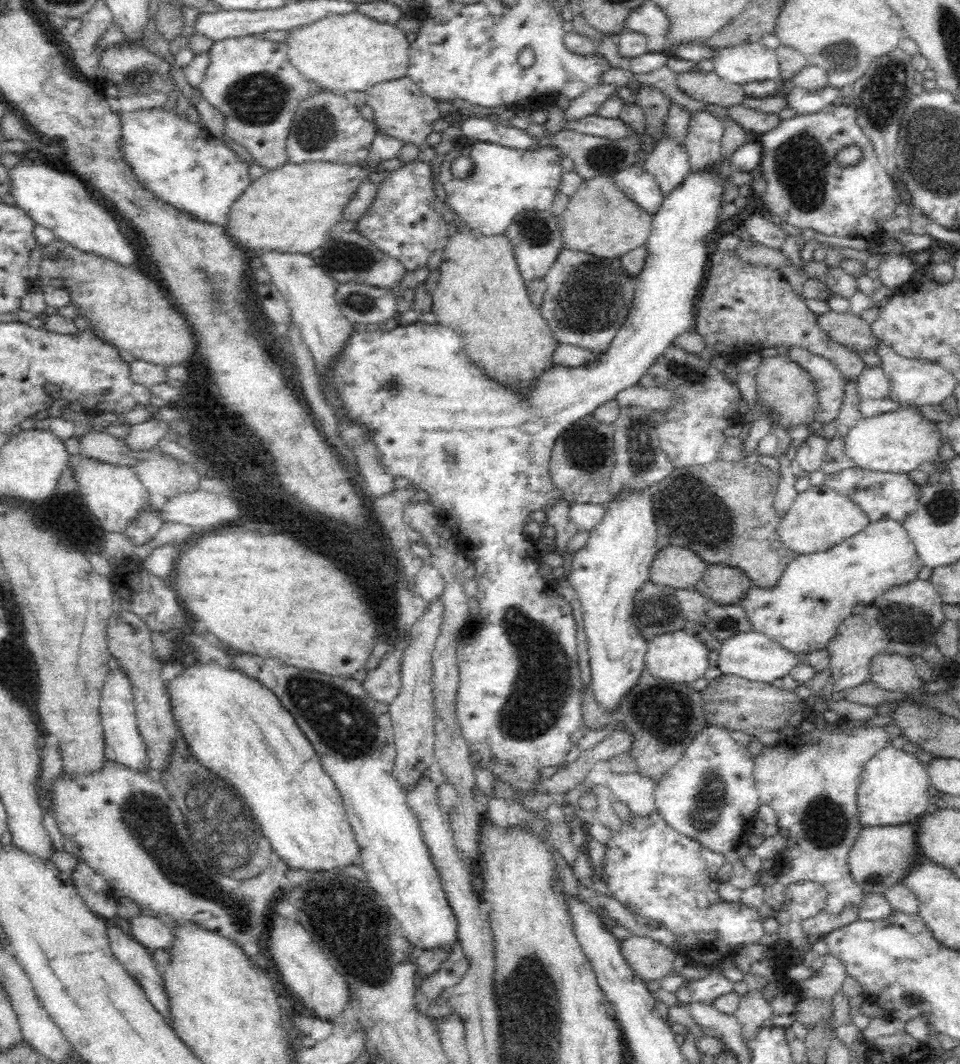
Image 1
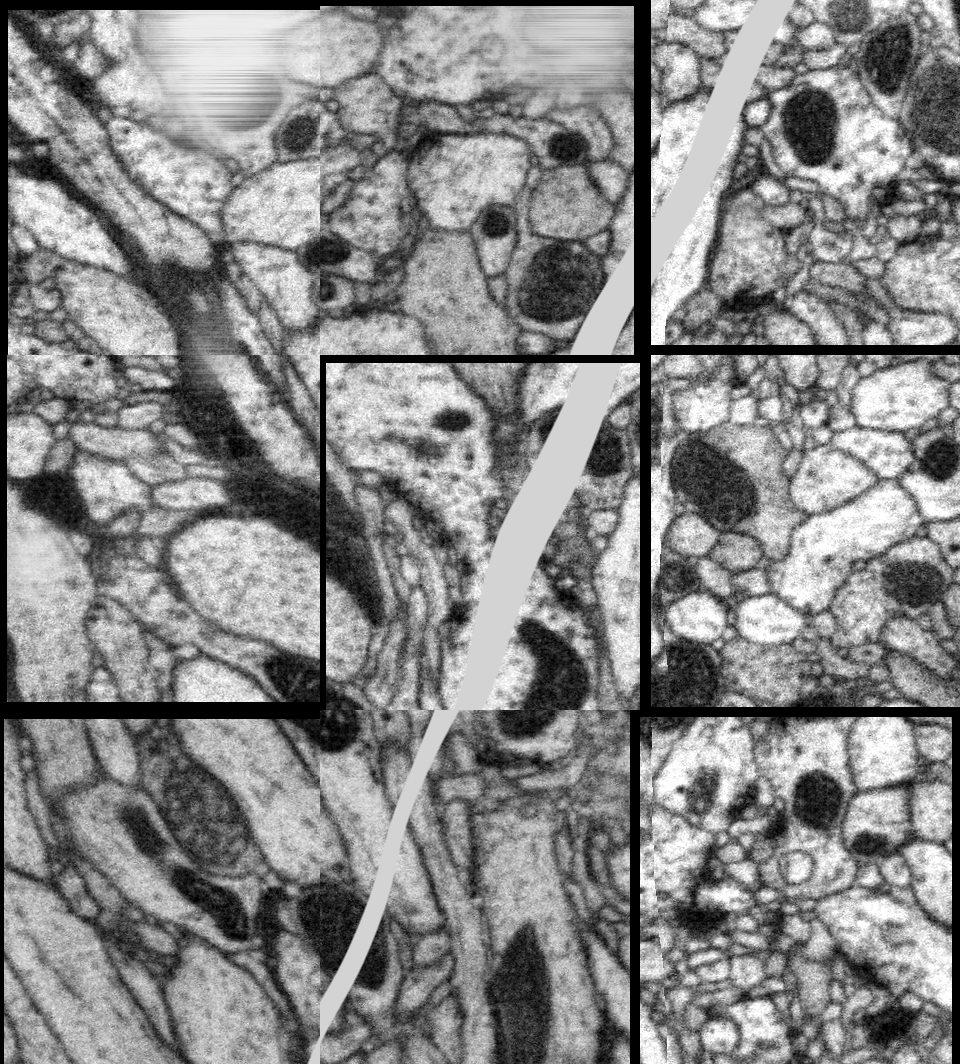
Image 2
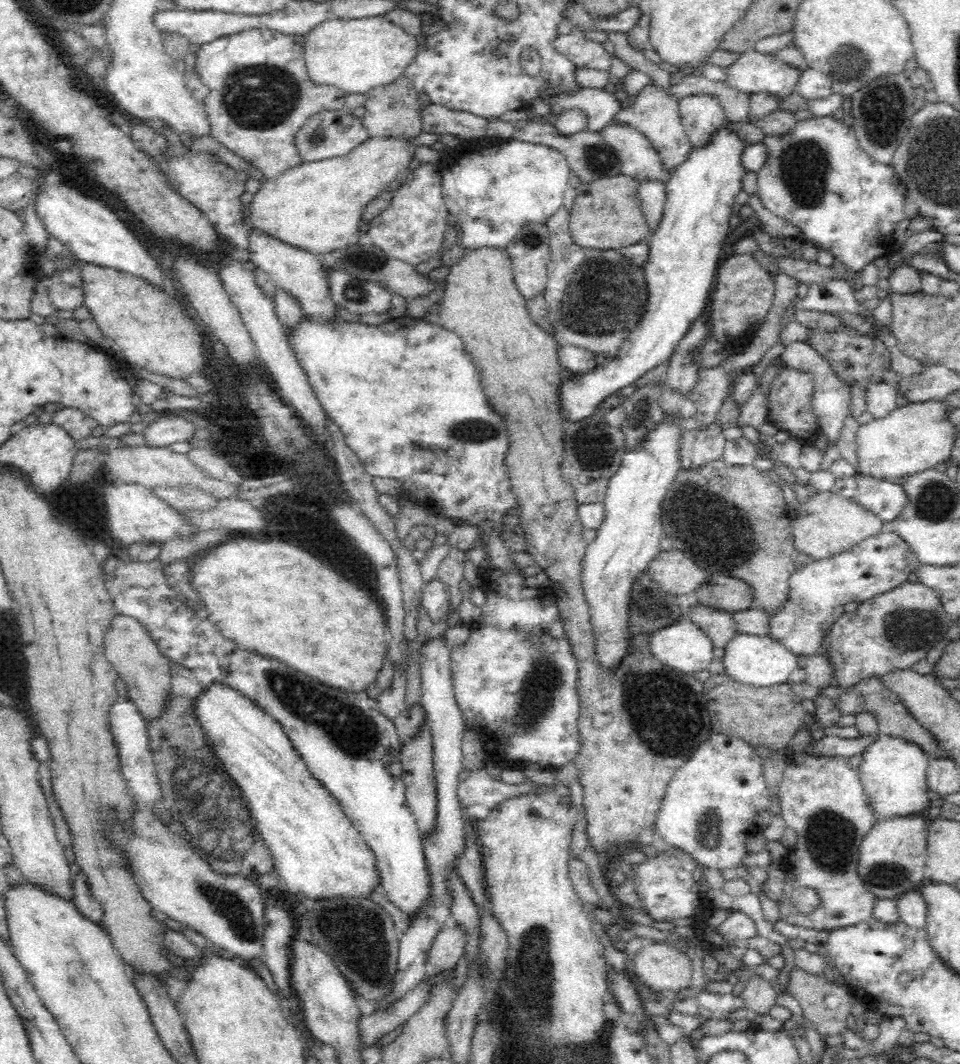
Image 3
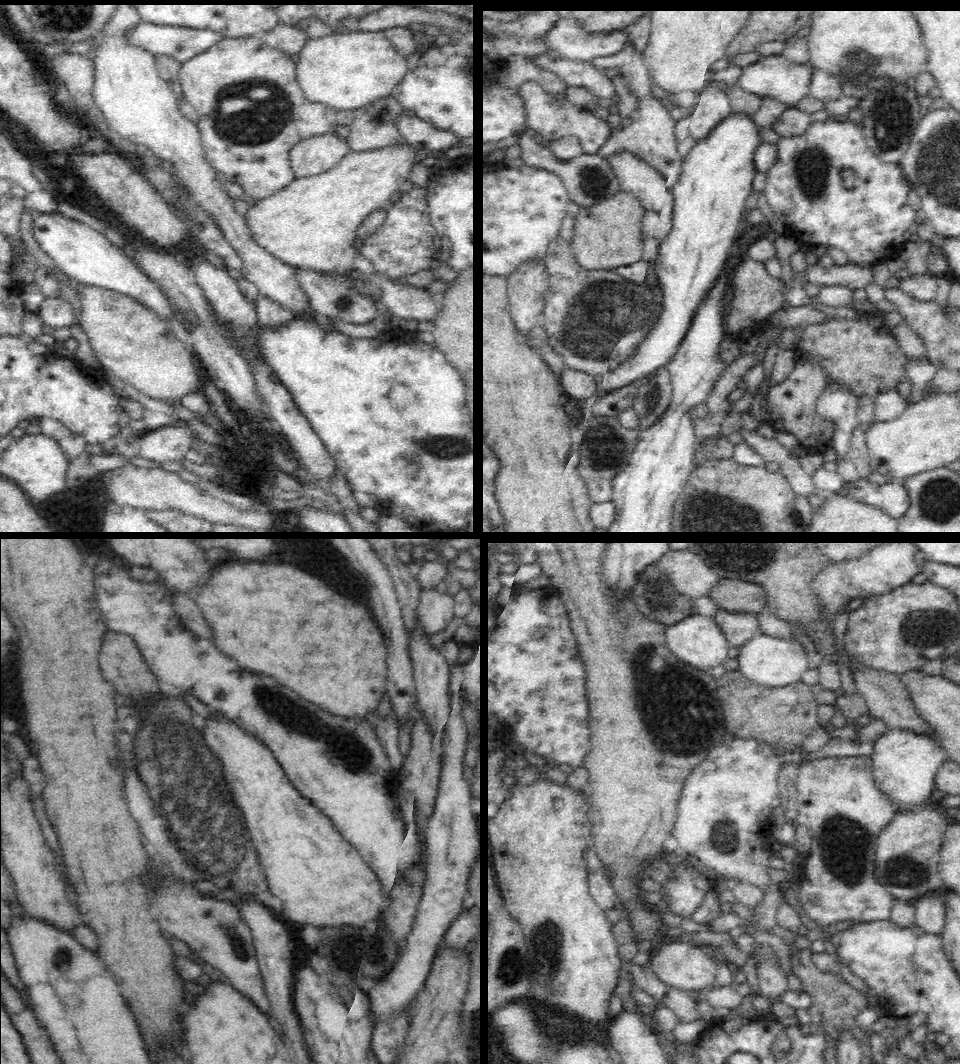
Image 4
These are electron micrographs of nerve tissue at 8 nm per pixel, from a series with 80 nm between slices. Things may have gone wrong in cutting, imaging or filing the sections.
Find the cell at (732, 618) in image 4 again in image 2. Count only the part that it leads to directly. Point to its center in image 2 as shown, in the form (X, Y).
(717, 578)

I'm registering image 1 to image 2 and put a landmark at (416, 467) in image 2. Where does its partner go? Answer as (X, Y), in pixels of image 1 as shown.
(442, 476)

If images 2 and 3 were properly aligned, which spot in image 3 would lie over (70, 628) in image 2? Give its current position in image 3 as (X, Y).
(90, 646)

